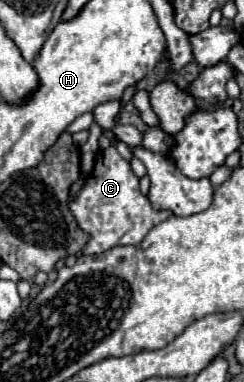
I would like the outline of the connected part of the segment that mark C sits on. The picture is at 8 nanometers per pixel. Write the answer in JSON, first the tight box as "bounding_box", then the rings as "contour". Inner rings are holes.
{"bounding_box":[69,145,171,255],"contour":[[[115,145],[97,153],[95,169],[85,179],[81,191],[69,197],[69,209],[77,219],[77,225],[91,235],[85,247],[87,255],[99,255],[117,245],[139,245],[151,227],[165,221],[171,213],[159,213],[151,209],[151,203],[139,191],[139,179],[131,171],[129,161],[125,161]]]}

